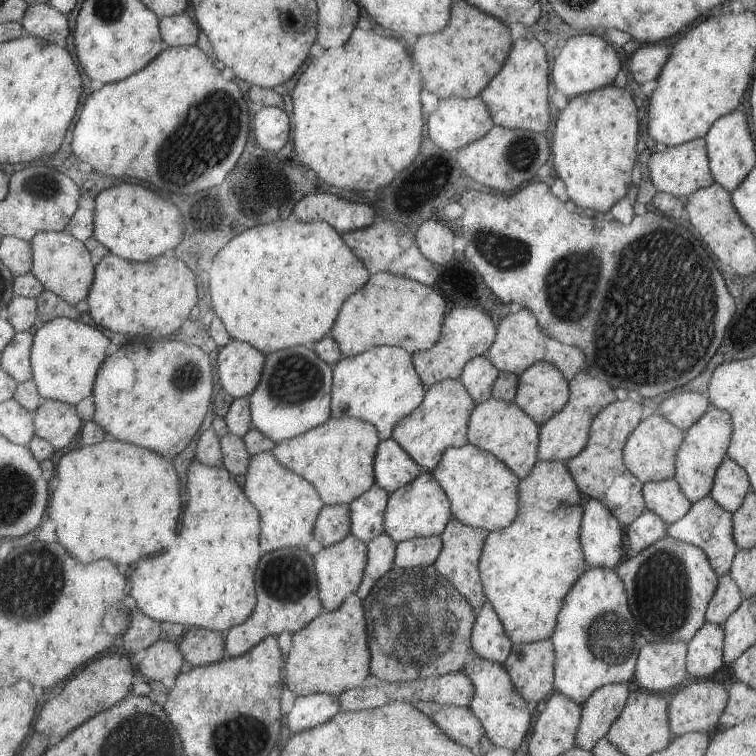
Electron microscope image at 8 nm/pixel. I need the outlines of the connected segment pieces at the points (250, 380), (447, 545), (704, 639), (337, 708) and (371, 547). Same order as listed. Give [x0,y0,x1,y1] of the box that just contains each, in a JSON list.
[[217,341,267,399],[432,519,487,616],[686,622,724,679],[287,693,342,734],[356,532,397,601]]

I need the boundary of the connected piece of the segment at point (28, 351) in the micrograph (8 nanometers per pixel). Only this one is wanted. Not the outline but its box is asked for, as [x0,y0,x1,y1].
[2,332,35,383]

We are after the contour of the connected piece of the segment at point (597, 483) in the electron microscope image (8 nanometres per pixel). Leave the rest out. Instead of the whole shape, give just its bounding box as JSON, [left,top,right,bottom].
[565,396,646,525]

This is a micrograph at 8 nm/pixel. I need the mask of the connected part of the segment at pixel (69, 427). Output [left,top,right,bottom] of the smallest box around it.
[34,399,85,450]

